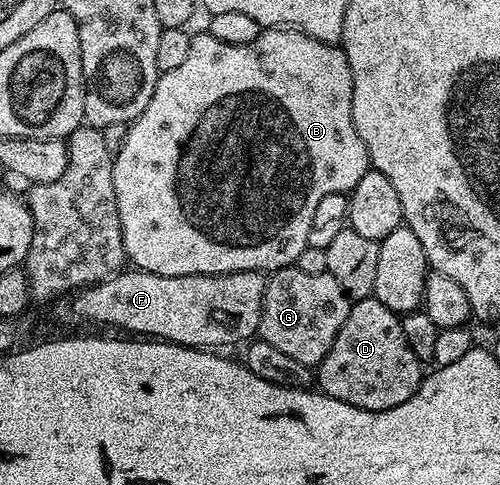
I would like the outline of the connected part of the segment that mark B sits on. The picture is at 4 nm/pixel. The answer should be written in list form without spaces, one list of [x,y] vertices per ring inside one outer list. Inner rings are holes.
[[[291,28],[265,29],[253,42],[246,44],[245,46],[222,44],[218,40],[214,40],[212,34],[201,32],[199,35],[197,33],[190,44],[190,52],[186,55],[186,61],[184,61],[178,68],[170,68],[170,72],[160,75],[160,79],[158,79],[156,87],[154,88],[154,96],[150,96],[150,104],[146,104],[142,116],[135,118],[135,120],[127,127],[127,130],[128,135],[125,136],[124,143],[121,144],[120,150],[118,146],[112,159],[114,194],[116,196],[116,203],[118,204],[118,216],[120,217],[120,223],[122,224],[124,253],[127,261],[131,263],[135,269],[154,272],[155,274],[161,274],[162,276],[233,274],[234,272],[246,272],[247,270],[275,272],[284,269],[286,266],[295,264],[303,250],[309,247],[308,237],[310,236],[310,220],[314,216],[314,208],[318,208],[318,204],[323,198],[347,195],[358,184],[358,180],[362,180],[362,176],[370,168],[368,149],[366,148],[366,144],[362,144],[362,136],[358,136],[358,132],[354,128],[354,120],[352,119],[352,73],[350,72],[348,57],[344,55],[343,49],[341,49],[339,45],[323,42],[317,38],[312,38],[308,34],[302,33],[301,30],[293,30]]]

